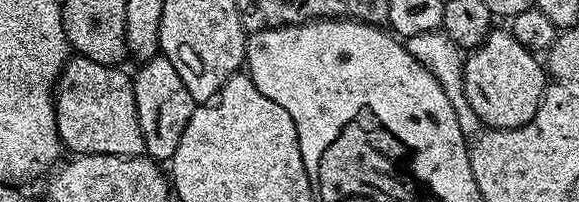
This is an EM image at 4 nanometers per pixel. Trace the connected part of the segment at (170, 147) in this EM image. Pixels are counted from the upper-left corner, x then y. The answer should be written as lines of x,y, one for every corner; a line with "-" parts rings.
163,53
153,59
145,59
134,71
132,88
134,89
134,105
138,109
138,125
142,125
144,149
149,159
171,161
174,149
178,149
178,141
182,141
182,133
186,130
186,121
195,113
197,104
190,97
190,89
182,85
182,77
178,77
178,69
170,65

